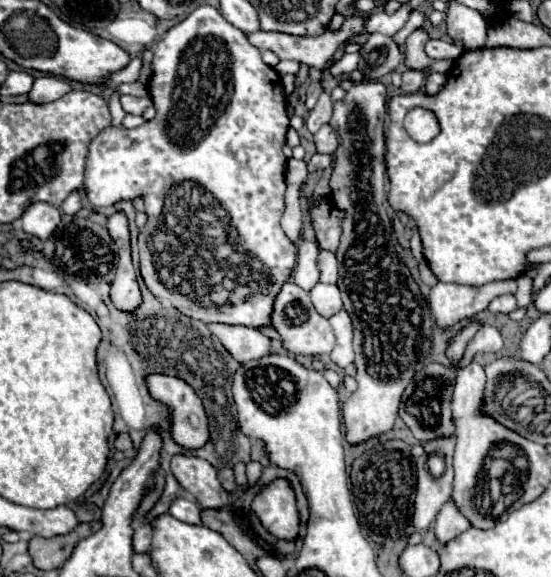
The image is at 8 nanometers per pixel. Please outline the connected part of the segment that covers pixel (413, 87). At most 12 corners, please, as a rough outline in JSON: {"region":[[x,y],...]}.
{"region":[[416,69],[404,71],[402,93],[418,93],[426,75]]}

